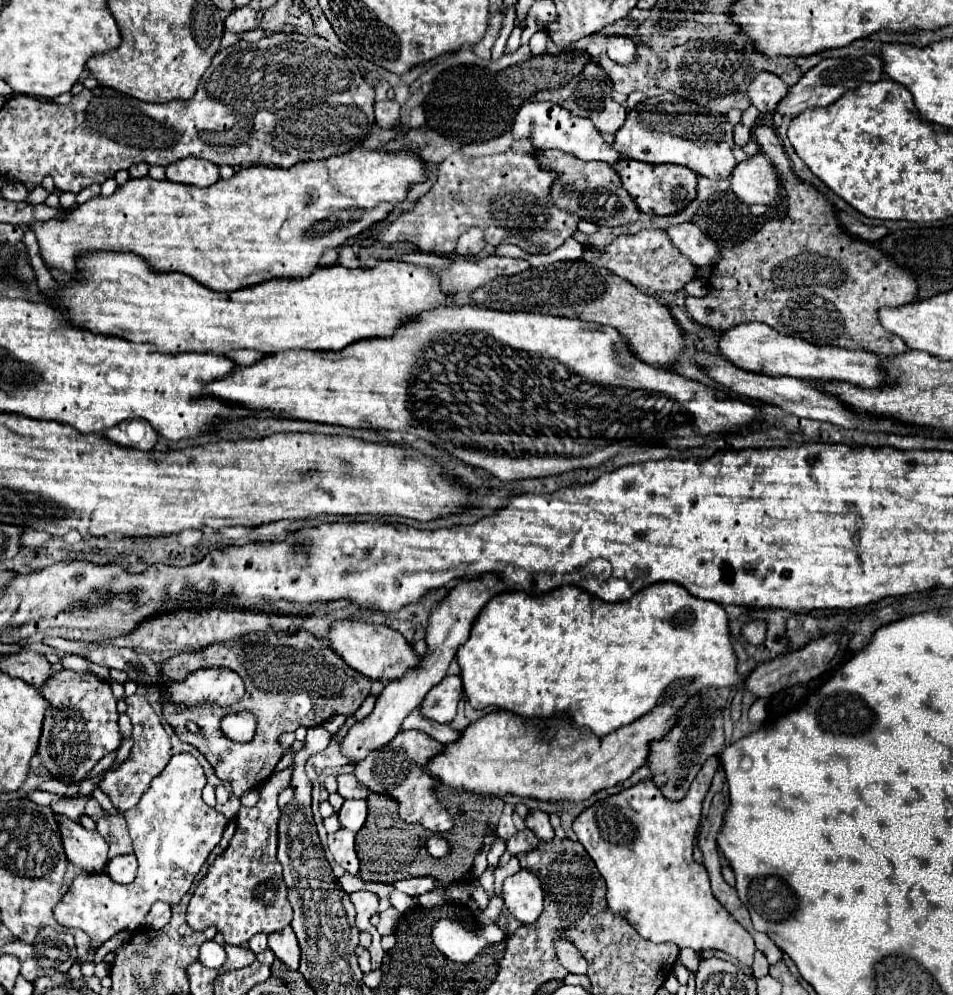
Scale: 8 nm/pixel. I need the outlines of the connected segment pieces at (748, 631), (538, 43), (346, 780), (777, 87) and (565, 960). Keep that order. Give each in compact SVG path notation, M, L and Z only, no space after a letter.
M750 621L742 627L742 637L748 643L762 643L766 637L766 621Z
M538 31L538 33L534 33L534 35L532 35L532 39L530 39L532 53L534 53L534 55L542 55L542 53L544 53L544 49L546 49L546 41L548 41L546 31Z
M338 775L338 793L344 799L366 799L370 791L366 785L360 785L354 775Z
M772 73L756 75L754 81L748 85L748 97L762 115L776 113L776 105L786 97L786 93L786 83Z
M560 939L556 943L556 951L558 951L558 959L560 963L568 969L568 971L584 971L586 969L586 961L580 955L580 951L576 951L576 947L570 941Z

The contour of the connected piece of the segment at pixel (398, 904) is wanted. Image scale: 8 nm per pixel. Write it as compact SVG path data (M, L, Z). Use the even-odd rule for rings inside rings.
M396 889L390 891L390 897L388 897L388 899L390 899L392 907L396 907L396 911L400 911L400 913L404 913L404 911L408 911L410 907L416 905L416 899L414 899L414 897L408 897L408 895L404 895L404 893L396 891Z

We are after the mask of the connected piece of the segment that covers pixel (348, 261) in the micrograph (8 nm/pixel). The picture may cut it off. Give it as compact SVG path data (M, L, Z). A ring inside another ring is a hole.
M344 247L344 249L340 251L340 259L338 259L338 263L346 265L346 269L348 269L348 267L356 269L356 267L358 267L358 257L356 257L354 249L352 249L352 247Z

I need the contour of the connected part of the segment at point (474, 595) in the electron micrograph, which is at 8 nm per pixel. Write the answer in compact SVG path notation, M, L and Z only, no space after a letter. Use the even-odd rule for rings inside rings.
M486 573L478 579L472 581L462 581L458 583L446 599L442 599L440 603L436 603L432 607L430 619L428 619L428 627L426 627L426 645L428 645L428 653L420 659L420 663L410 669L408 673L404 673L404 677L388 683L384 687L384 691L380 693L374 711L360 723L352 725L348 735L342 741L342 753L348 757L350 763L354 761L362 761L370 751L378 749L380 745L392 741L392 737L396 737L396 733L402 727L402 721L406 719L406 715L410 715L424 699L424 695L442 679L446 677L446 669L450 665L450 661L456 657L458 647L468 641L470 635L470 627L472 621L480 609L490 601L490 597L496 595L496 585L500 583L500 577L496 573Z

